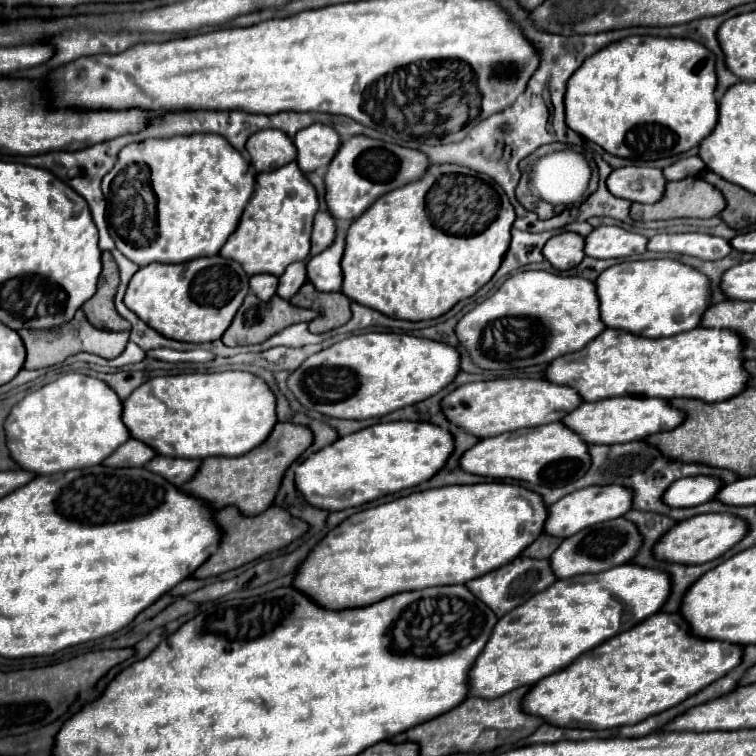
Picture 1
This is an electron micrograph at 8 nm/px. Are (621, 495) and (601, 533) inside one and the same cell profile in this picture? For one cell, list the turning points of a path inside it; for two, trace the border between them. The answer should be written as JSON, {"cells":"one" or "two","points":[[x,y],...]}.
{"cells":"two","points":[[563,539],[574,536],[574,534],[590,526],[614,520],[614,518],[624,517]]}

